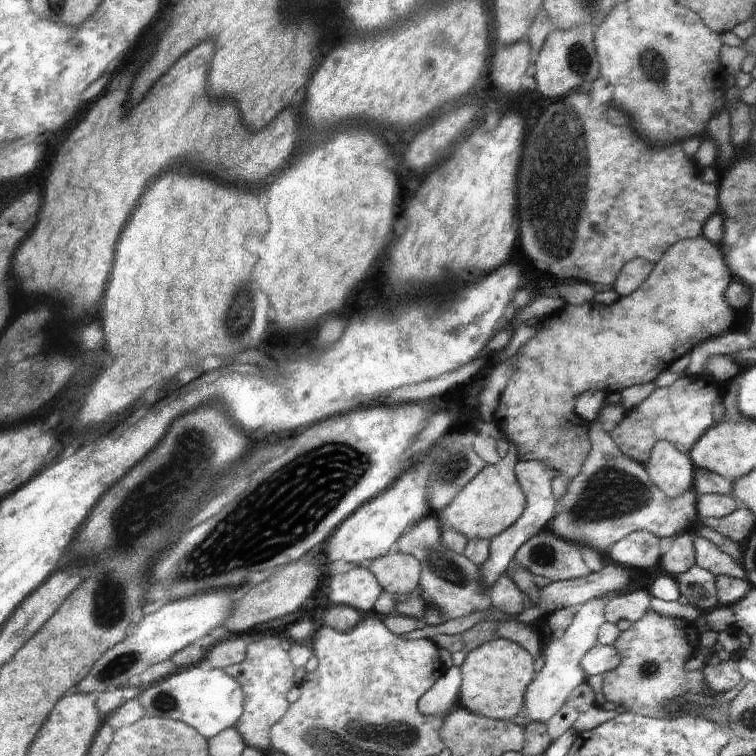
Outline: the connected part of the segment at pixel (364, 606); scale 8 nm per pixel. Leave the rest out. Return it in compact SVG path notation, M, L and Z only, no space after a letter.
M360 566L352 568L330 580L330 600L336 605L350 606L366 614L374 610L374 604L382 594L380 585L370 570Z

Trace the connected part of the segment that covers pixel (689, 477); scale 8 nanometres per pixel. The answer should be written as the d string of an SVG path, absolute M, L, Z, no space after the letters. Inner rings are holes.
M660 440L658 448L653 447L645 468L655 485L669 498L677 498L688 488L692 488L695 474L688 454L682 454L677 445L668 440Z

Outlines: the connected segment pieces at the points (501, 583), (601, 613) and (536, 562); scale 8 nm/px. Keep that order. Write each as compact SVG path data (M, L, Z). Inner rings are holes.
M502 574L496 584L489 590L491 606L504 614L504 617L515 618L528 608L528 599L524 592L507 574Z
M610 595L595 598L581 604L576 608L570 626L561 635L554 635L552 640L548 640L541 655L544 664L538 672L537 679L529 684L529 691L526 692L526 710L532 721L548 723L565 706L573 691L587 681L588 676L581 666L581 660L590 648L597 645L598 631L607 621L605 604L609 597Z
M546 528L522 544L515 559L535 576L551 582L582 578L590 572L580 550Z

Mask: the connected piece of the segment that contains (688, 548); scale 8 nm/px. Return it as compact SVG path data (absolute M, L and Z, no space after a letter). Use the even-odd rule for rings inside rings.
M693 531L682 533L670 544L668 551L661 555L661 564L671 576L684 574L695 565L695 546Z

